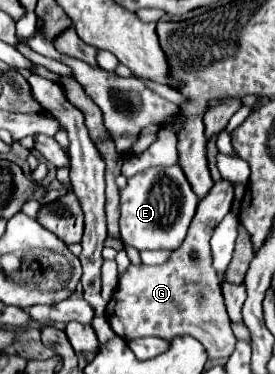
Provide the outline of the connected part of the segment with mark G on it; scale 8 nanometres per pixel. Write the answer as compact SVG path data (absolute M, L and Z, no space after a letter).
M222 178L218 184L214 184L208 196L200 200L186 240L172 252L164 266L130 264L126 272L120 274L112 300L106 306L106 318L118 336L124 340L158 336L170 342L172 338L186 334L202 342L208 358L228 358L234 352L236 336L224 308L220 278L212 268L210 254L210 238L220 220L230 212L232 196L232 184Z

